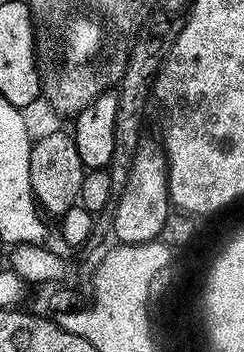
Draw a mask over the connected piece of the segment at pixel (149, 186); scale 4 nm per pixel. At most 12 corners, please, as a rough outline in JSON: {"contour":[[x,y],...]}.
{"contour":[[156,141],[137,147],[115,202],[119,244],[145,244],[170,216],[168,160]]}

